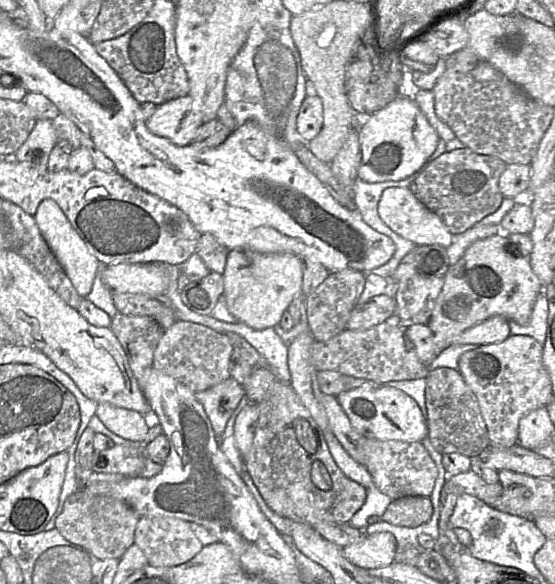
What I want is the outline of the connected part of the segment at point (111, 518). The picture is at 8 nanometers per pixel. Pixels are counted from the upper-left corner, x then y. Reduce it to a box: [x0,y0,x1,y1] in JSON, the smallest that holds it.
[55,488,140,559]

